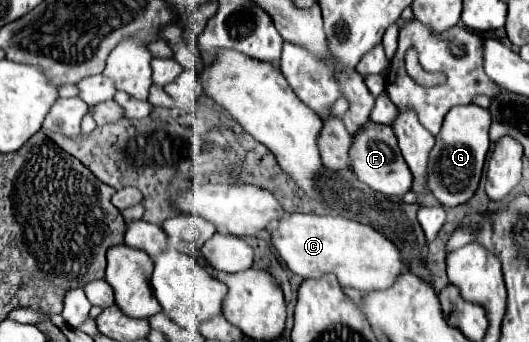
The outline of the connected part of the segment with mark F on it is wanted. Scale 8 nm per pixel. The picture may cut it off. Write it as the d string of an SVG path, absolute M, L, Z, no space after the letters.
M373 121L365 123L365 127L361 127L357 135L353 135L353 143L349 149L349 165L359 177L359 181L367 183L371 189L379 193L403 197L407 191L411 191L413 175L405 165L401 151L397 149L397 139L393 137L393 131L389 125L381 125Z

